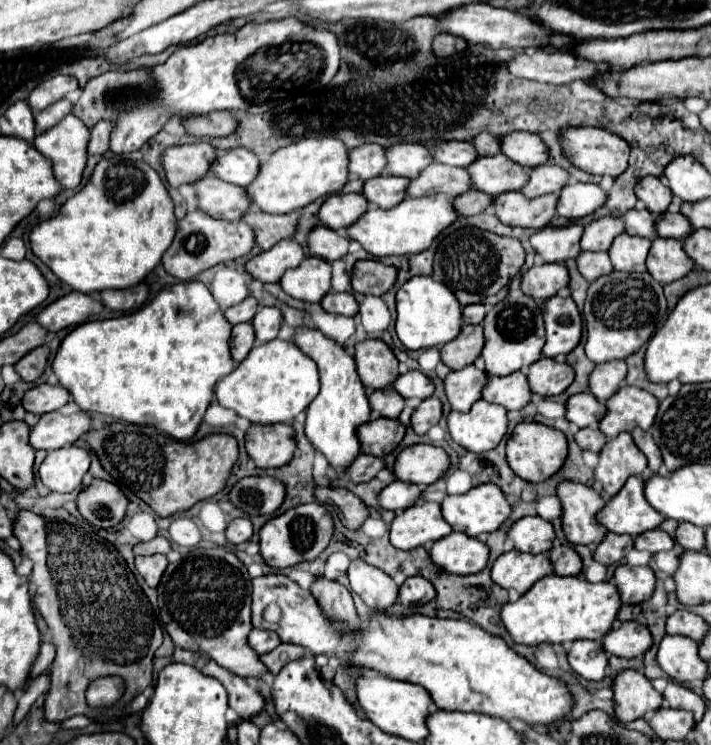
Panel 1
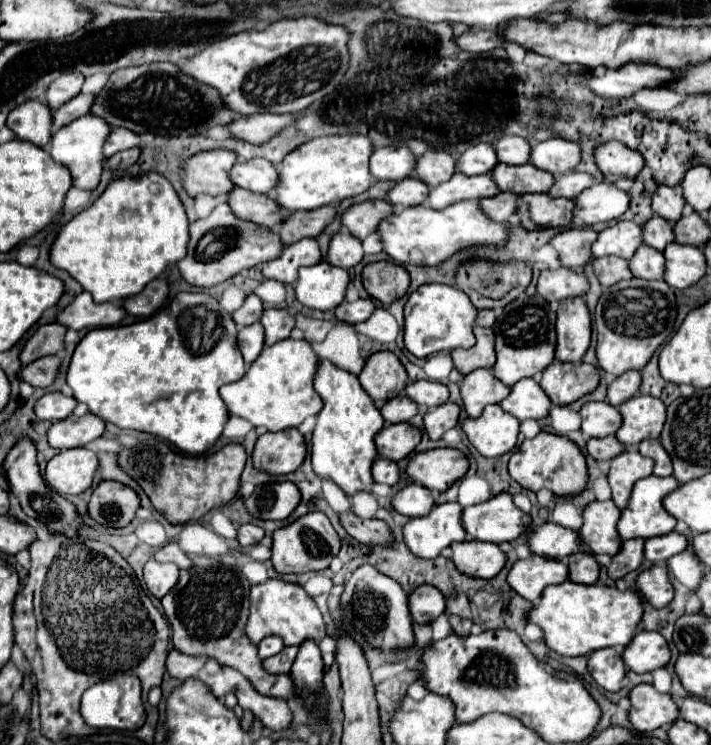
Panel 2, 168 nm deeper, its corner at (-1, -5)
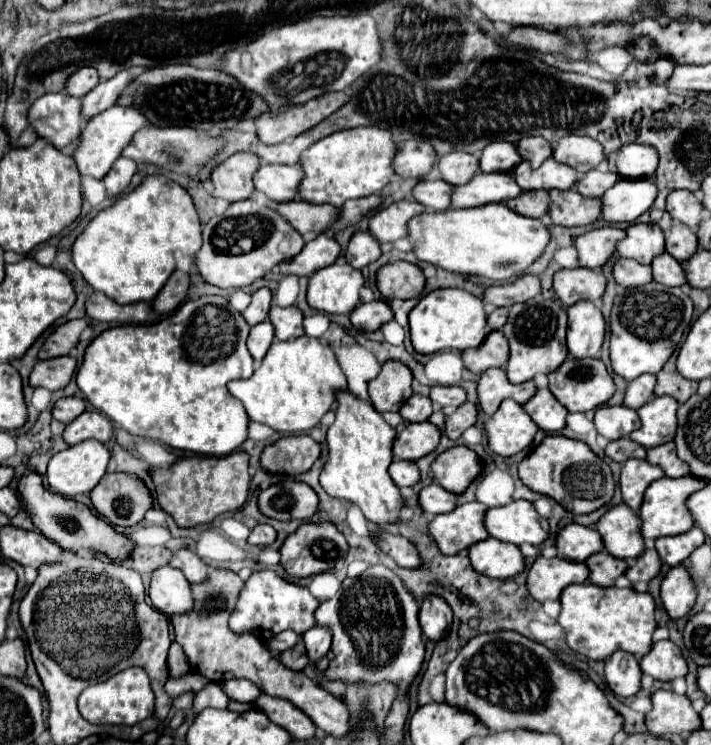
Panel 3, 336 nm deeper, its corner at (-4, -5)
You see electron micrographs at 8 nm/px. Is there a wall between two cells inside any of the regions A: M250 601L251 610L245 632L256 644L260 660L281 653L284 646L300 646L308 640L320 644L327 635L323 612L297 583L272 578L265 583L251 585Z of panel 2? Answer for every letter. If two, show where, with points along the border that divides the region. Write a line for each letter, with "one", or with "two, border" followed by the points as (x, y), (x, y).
A: two, border (285, 645), (279, 636), (272, 634), (263, 638), (257, 646)

